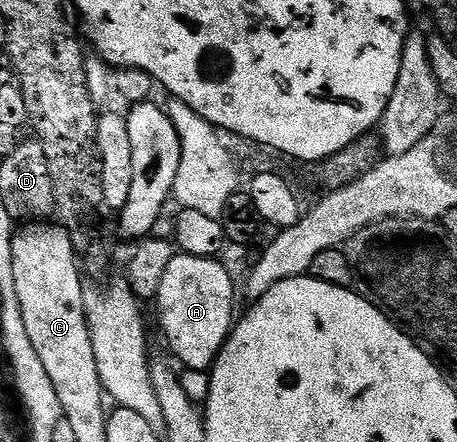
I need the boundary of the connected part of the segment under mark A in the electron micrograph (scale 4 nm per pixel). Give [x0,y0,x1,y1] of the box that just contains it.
[157,252,235,371]

